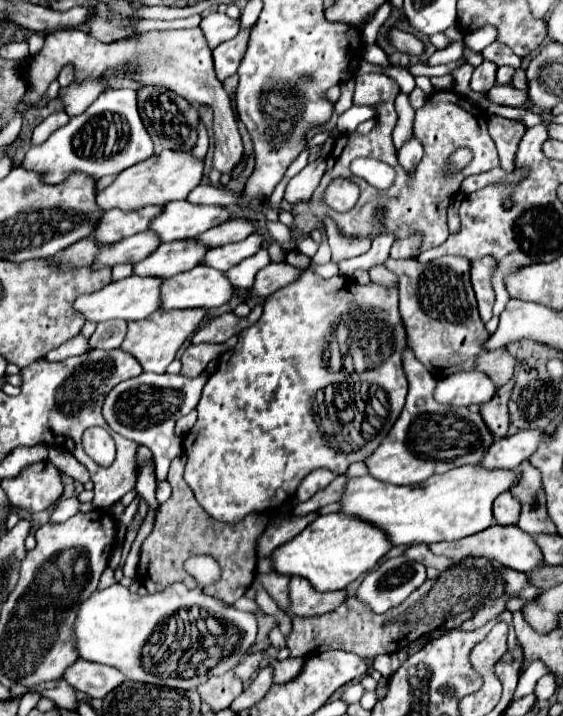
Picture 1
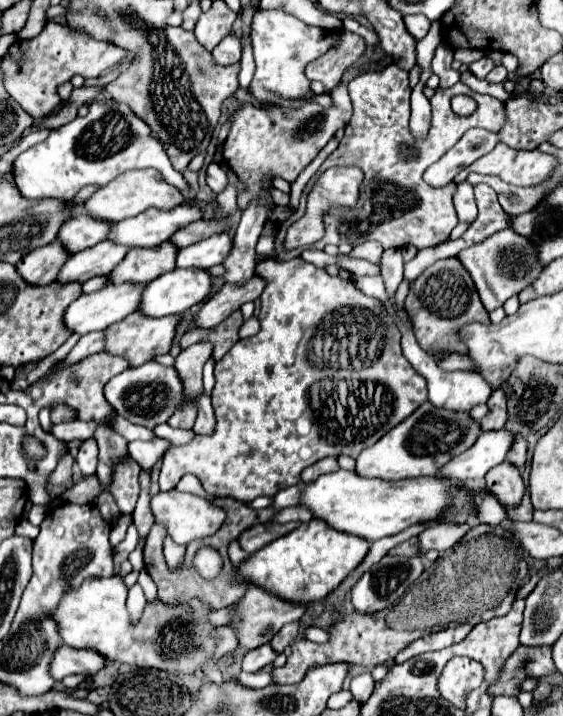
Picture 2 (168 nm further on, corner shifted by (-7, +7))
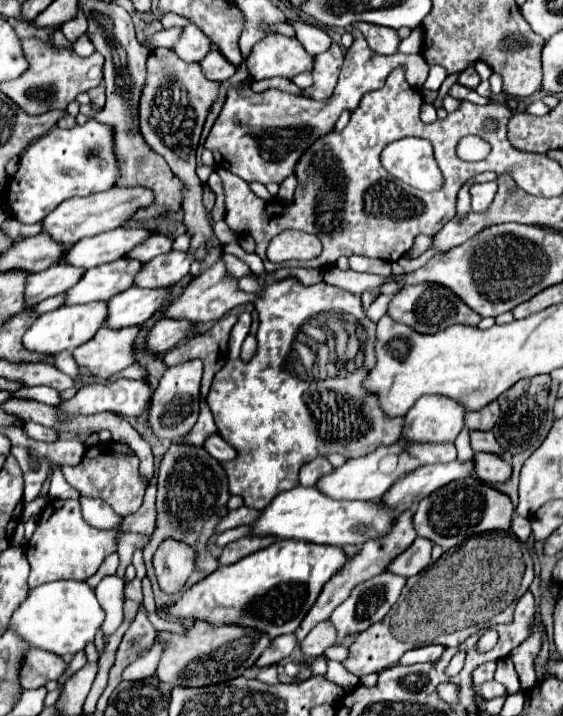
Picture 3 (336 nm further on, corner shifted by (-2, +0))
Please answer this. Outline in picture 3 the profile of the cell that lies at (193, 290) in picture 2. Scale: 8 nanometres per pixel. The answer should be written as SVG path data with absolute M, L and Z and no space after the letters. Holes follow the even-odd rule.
M142 287L124 289L122 293L114 295L112 301L108 301L108 315L104 327L118 329L142 325L160 309L160 303L166 299L166 295L168 289L142 289Z

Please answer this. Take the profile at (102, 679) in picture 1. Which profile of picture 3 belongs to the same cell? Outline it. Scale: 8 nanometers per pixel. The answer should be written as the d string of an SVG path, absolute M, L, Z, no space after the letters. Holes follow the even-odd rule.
M30 649L22 657L20 665L20 685L24 689L38 689L44 687L46 681L58 679L66 669L66 663L54 655L46 653L42 649Z

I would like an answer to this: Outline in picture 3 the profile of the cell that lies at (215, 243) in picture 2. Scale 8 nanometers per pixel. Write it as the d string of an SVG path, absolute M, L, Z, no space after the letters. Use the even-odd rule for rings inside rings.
M170 251L158 255L142 265L142 269L134 277L134 285L148 289L162 289L178 283L184 275L188 275L192 263L192 253Z

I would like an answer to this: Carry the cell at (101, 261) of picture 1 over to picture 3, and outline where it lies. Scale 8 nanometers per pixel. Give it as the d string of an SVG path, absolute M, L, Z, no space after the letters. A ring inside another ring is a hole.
M52 265L46 271L30 273L24 287L24 307L36 305L52 295L64 293L72 285L78 283L84 269L72 267L72 265Z

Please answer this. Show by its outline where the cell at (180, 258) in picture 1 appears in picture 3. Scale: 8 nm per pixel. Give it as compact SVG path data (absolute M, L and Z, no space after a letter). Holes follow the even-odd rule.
M118 259L106 265L98 265L94 269L86 269L74 289L66 291L64 305L76 303L92 303L92 301L108 301L122 289L128 289L134 281L134 275L142 263L134 259Z

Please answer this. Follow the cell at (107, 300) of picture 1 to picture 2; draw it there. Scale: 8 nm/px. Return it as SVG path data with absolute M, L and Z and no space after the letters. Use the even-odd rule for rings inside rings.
M121 282L121 284L111 284L99 292L91 294L81 294L77 300L73 300L65 312L65 326L77 334L87 334L93 330L105 330L107 326L123 320L127 314L139 310L139 298L143 298L143 286L145 284L131 284L131 282Z

